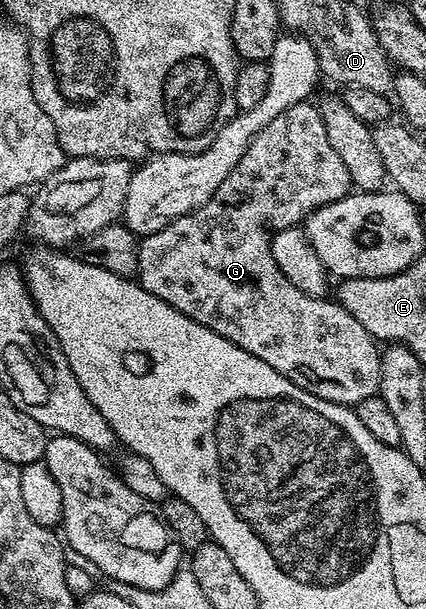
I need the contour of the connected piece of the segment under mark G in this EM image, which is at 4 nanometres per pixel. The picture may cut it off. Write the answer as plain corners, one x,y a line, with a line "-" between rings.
307,100
289,106
276,120
269,122
252,144
248,144
248,152
244,152
240,164
228,172
228,180
216,188
212,200
139,241
136,281
152,292
152,296
184,312
184,316
212,328
212,332
232,340
232,344
244,348
244,352
260,356
264,364
276,368
280,376
288,376
292,384
312,392
312,396
354,408
360,400
377,395
382,363
379,343
360,325
360,320
337,301
326,302
325,297
310,298
300,292
300,288
276,268
270,251
274,231
305,223
316,208
345,198
352,190
348,168
344,168
340,156
336,156
328,132
324,132
322,111
312,103

